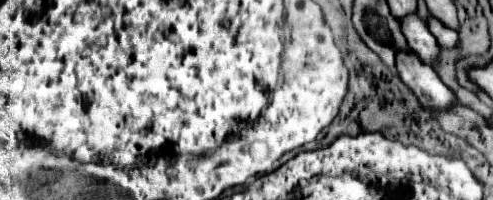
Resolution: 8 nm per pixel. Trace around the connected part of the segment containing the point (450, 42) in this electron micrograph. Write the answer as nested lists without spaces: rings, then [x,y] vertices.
[[[429,19],[429,31],[435,35],[435,39],[437,39],[437,43],[443,47],[443,49],[453,49],[453,47],[457,47],[461,41],[459,41],[459,37],[457,37],[457,31],[453,31],[453,29],[447,29],[441,21],[437,21],[437,19]]]

